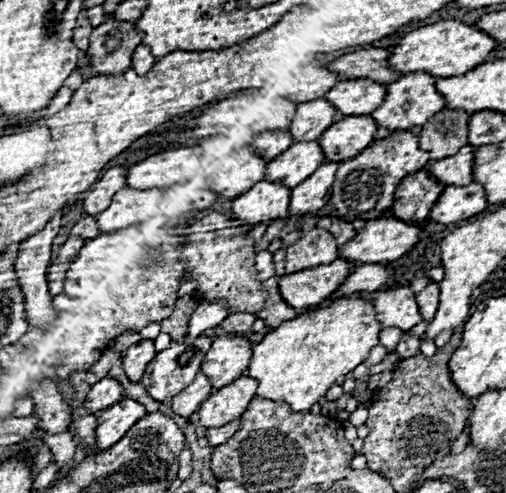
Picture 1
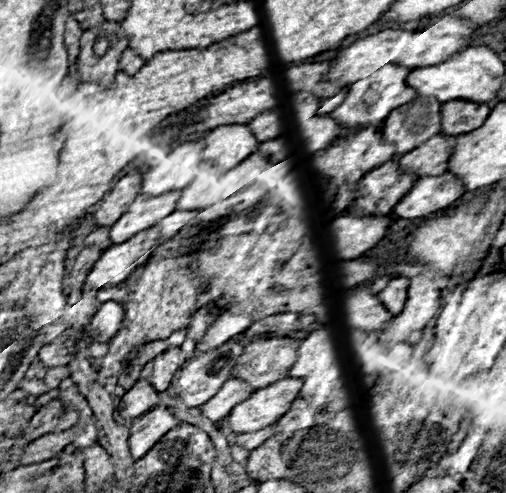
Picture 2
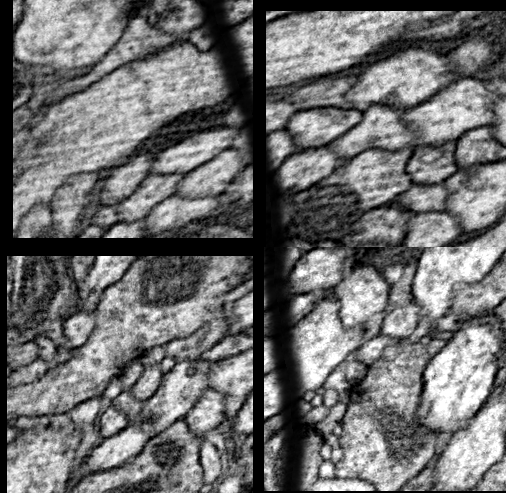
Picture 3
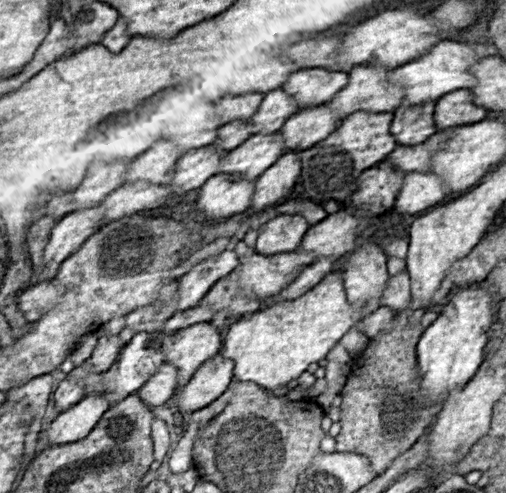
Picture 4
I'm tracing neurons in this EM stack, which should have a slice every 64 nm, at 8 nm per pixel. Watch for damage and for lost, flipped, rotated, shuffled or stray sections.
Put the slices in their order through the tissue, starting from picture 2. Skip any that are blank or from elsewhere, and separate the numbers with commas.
2, 1, 4, 3

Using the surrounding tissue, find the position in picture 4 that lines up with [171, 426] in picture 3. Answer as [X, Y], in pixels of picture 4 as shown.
[124, 400]

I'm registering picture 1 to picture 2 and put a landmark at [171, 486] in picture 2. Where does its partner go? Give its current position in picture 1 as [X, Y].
[141, 476]

